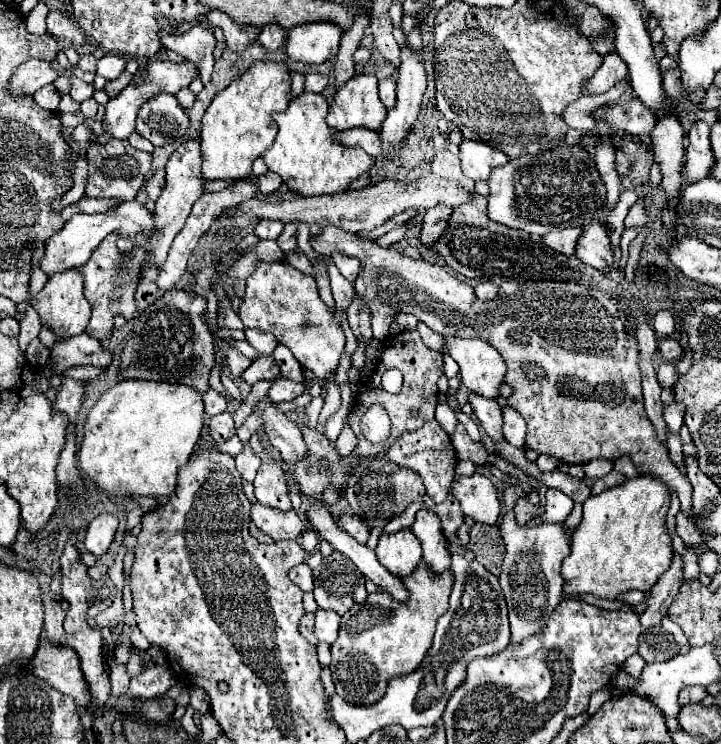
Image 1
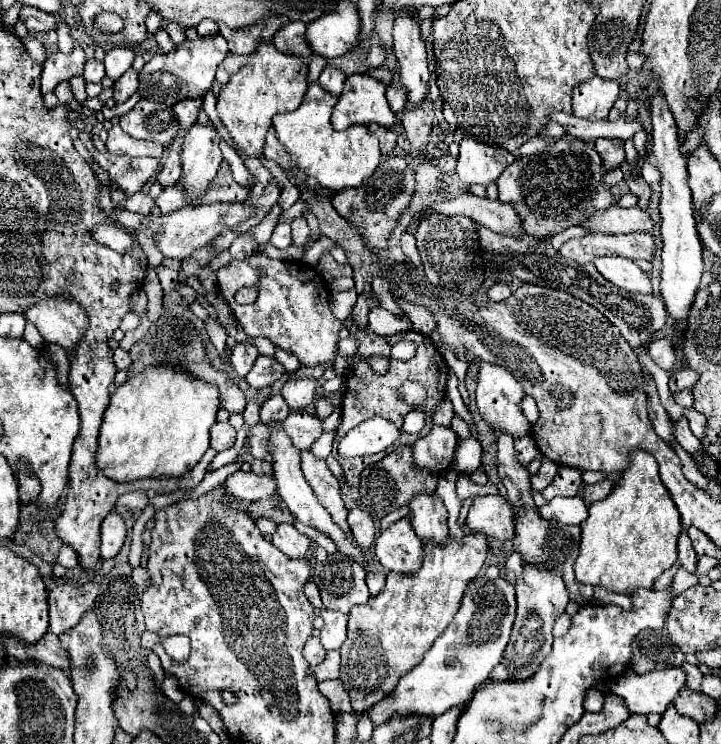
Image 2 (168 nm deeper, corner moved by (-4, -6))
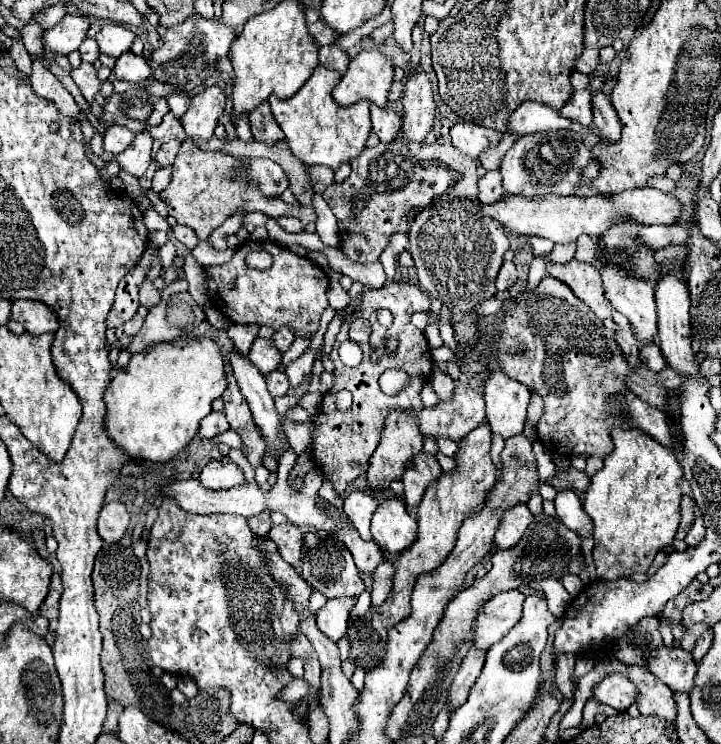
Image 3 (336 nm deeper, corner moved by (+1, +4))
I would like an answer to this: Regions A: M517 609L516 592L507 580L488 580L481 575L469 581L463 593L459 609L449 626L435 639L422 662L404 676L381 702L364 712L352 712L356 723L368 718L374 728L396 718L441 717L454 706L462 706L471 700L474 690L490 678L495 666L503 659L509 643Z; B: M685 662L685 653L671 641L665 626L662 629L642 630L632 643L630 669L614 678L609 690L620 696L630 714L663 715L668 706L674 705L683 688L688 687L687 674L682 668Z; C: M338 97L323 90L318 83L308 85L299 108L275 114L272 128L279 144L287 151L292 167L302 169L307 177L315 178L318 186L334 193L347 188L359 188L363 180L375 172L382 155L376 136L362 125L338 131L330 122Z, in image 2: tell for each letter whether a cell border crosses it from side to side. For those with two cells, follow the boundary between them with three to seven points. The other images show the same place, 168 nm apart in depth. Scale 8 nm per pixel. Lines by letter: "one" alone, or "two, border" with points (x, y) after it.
A: one
B: two, border (681, 667), (653, 669), (642, 674), (630, 670)
C: one

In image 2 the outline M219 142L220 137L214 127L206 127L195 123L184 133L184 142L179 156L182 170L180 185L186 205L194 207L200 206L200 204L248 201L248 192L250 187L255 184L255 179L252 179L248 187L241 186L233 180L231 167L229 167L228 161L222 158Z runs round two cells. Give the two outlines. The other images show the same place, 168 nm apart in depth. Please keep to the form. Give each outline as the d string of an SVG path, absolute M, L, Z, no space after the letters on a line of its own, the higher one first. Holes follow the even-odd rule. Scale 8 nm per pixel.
M198 123L184 133L180 150L180 185L186 205L200 206L200 199L207 194L211 181L217 175L222 158L220 137L216 128Z
M222 160L218 168L217 175L211 181L207 194L200 199L200 204L212 203L242 203L248 201L248 192L250 187L255 184L255 179L248 187L241 186L233 180L231 167L227 160Z

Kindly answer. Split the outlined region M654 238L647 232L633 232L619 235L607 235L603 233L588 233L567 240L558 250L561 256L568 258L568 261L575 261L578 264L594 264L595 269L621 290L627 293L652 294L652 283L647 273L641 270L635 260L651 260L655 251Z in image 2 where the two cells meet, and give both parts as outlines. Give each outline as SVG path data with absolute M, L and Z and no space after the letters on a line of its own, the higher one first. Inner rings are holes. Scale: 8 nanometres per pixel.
M647 232L619 235L588 233L567 240L558 250L568 261L590 264L598 256L623 256L629 260L651 260L655 251L654 238Z
M615 255L598 256L592 264L603 278L627 293L652 294L650 278L634 260Z

